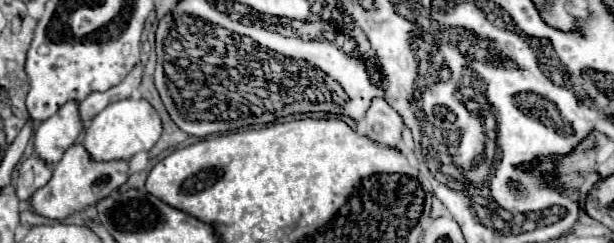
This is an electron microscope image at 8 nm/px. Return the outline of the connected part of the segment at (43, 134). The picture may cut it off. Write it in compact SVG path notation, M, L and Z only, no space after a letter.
M67 102L55 116L39 124L35 132L35 154L51 166L57 164L81 130L83 122L79 116L79 102Z

